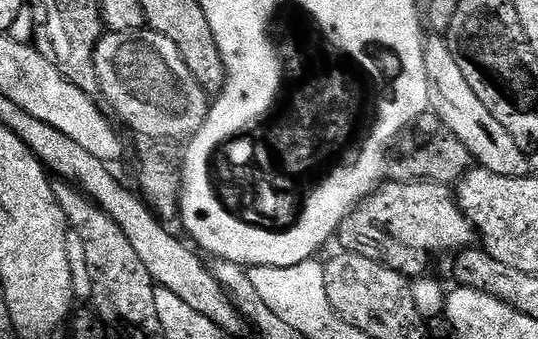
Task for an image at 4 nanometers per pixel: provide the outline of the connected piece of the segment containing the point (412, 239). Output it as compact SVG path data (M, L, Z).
M396 179L396 181L389 182L388 185L382 185L383 184L380 184L374 191L368 192L366 198L360 201L354 209L350 210L350 212L344 216L337 234L337 242L339 241L338 248L340 250L352 253L353 255L365 255L365 259L373 259L377 263L388 265L390 269L398 269L404 277L414 279L424 276L424 274L430 270L427 268L431 265L431 256L433 256L434 253L451 253L450 255L455 255L468 248L468 246L474 242L471 240L476 240L477 234L475 230L471 228L469 219L461 211L459 203L455 199L454 192L452 192L448 186L438 185L436 181L405 181L402 179Z

